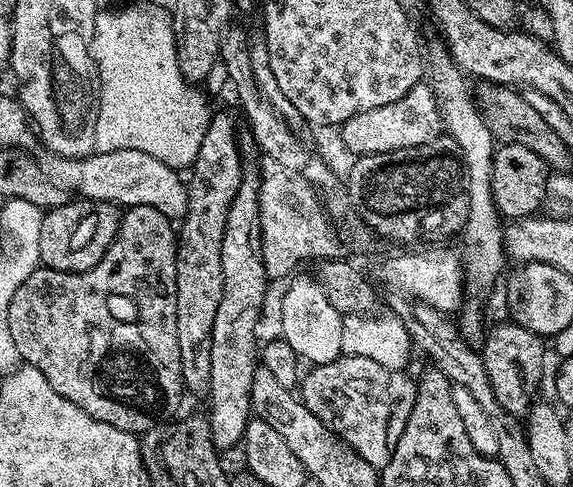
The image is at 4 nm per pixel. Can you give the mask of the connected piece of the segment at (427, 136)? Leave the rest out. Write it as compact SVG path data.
M422 80L402 100L394 100L394 104L382 104L382 108L370 108L366 112L347 115L343 119L344 127L340 130L340 138L352 156L366 154L391 154L393 150L409 152L427 147L427 142L435 140L442 134L439 106L435 93L427 81Z

